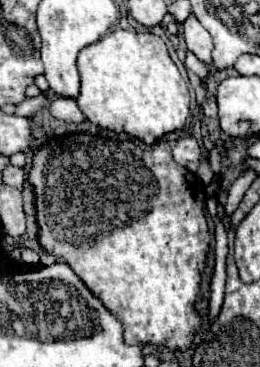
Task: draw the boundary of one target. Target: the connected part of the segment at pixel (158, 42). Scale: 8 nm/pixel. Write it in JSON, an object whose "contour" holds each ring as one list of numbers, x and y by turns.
{"contour":[[110,31,80,51,78,71,80,95,76,103,90,123,116,133,128,133,148,145,184,127,190,93,162,37,148,31]]}

